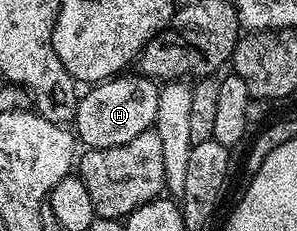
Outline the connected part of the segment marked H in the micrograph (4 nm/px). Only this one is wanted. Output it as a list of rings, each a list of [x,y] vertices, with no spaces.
[[[118,75],[110,77],[108,81],[94,84],[92,87],[80,94],[77,102],[77,115],[75,118],[76,136],[89,149],[110,149],[116,145],[127,143],[135,139],[135,135],[150,132],[156,126],[157,112],[159,111],[159,95],[161,90],[158,82],[140,75]]]

